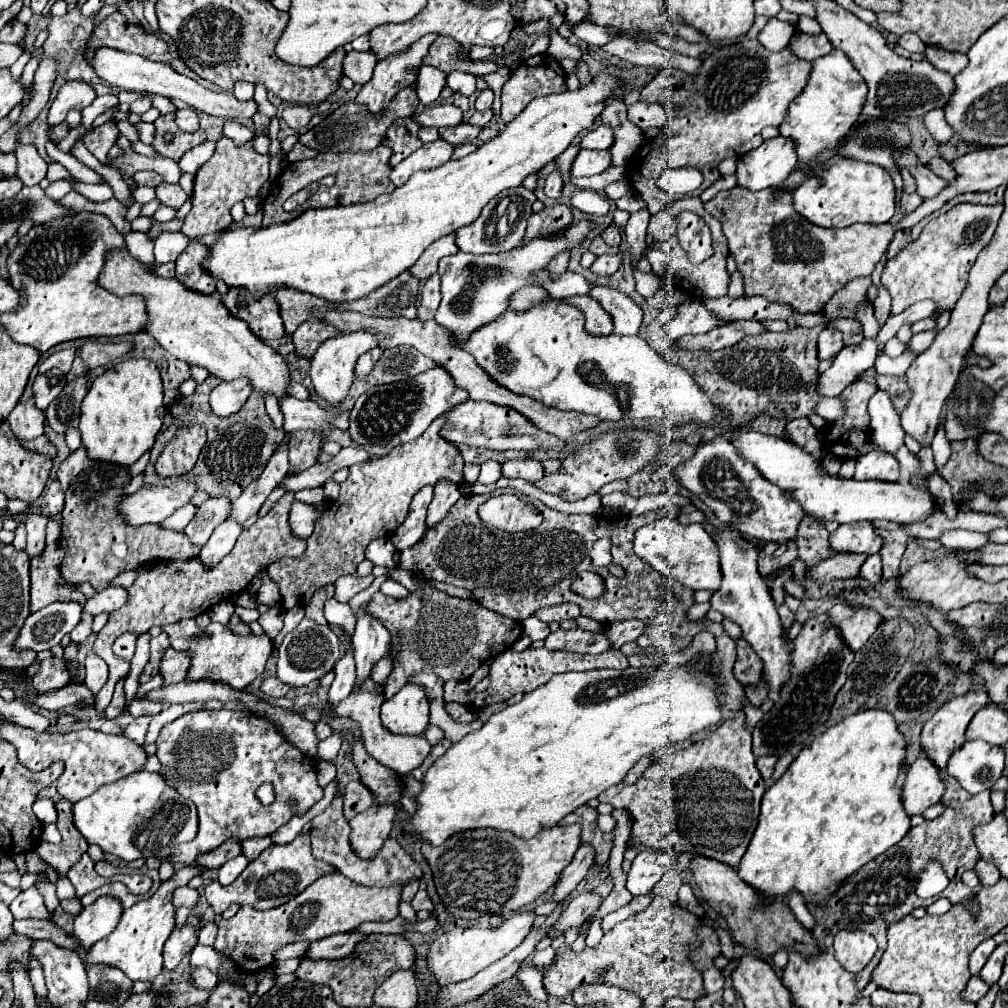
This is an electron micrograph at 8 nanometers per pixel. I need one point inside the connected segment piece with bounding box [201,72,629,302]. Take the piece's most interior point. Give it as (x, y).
(339, 254)

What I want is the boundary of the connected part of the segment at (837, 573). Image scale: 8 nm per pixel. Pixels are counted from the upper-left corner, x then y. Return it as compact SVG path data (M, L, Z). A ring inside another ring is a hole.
M835 554L815 566L815 574L807 574L807 578L819 578L819 582L831 580L847 580L857 578L859 568L867 556L863 554Z

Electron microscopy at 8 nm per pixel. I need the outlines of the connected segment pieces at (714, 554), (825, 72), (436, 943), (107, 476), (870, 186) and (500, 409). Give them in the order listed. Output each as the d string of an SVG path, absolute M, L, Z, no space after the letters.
M659 518L647 526L641 526L635 532L633 540L635 554L647 562L651 568L661 572L663 576L683 584L691 590L719 590L721 584L721 566L719 566L719 552L713 544L711 536L705 532L703 524L689 524L683 526L675 518Z
M833 50L823 58L811 62L811 74L803 92L789 104L787 116L783 118L779 132L795 142L795 152L799 160L819 154L819 150L831 150L839 138L843 138L853 122L859 118L859 110L867 98L867 84L861 74L851 66L841 50Z
M527 910L527 912L517 912L507 922L491 930L473 926L473 928L453 928L449 932L443 932L431 942L425 954L427 968L433 980L439 986L447 986L451 982L463 982L473 978L477 972L485 970L489 964L505 958L513 948L517 948L523 942L523 938L529 934L529 930L533 928L533 920L535 920L535 914Z
M81 446L79 450L71 452L69 458L59 466L57 480L65 492L63 534L59 538L59 546L65 550L61 576L67 582L89 582L95 590L103 590L117 574L133 570L141 562L157 558L189 560L199 554L201 548L191 544L183 532L165 530L157 524L131 530L131 526L123 526L123 522L115 518L115 502L125 496L123 488L131 480L127 468L91 462Z
M835 156L821 176L807 178L799 190L793 192L795 210L815 226L845 228L855 222L883 224L895 212L895 186L885 168L843 156Z
M475 400L461 402L459 406L453 406L449 412L445 412L445 424L439 430L439 436L451 444L469 444L491 450L563 450L565 446L563 440L531 426L531 422L527 422L519 412L507 406L495 406Z

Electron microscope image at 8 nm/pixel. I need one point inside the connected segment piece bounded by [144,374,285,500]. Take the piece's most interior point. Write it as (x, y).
(239, 447)

